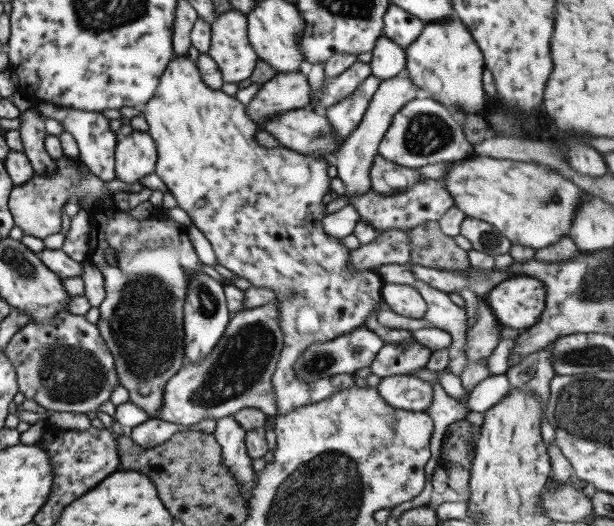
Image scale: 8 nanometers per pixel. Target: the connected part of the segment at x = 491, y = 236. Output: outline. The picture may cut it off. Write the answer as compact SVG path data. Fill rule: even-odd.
M466 217L460 226L461 236L465 236L472 248L486 252L489 256L509 253L512 242L507 240L499 229L488 222Z

